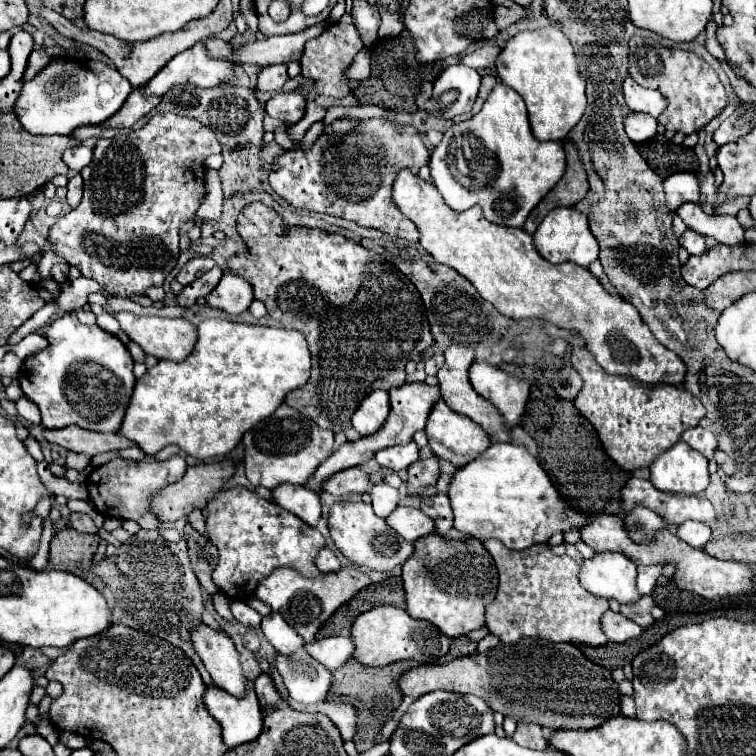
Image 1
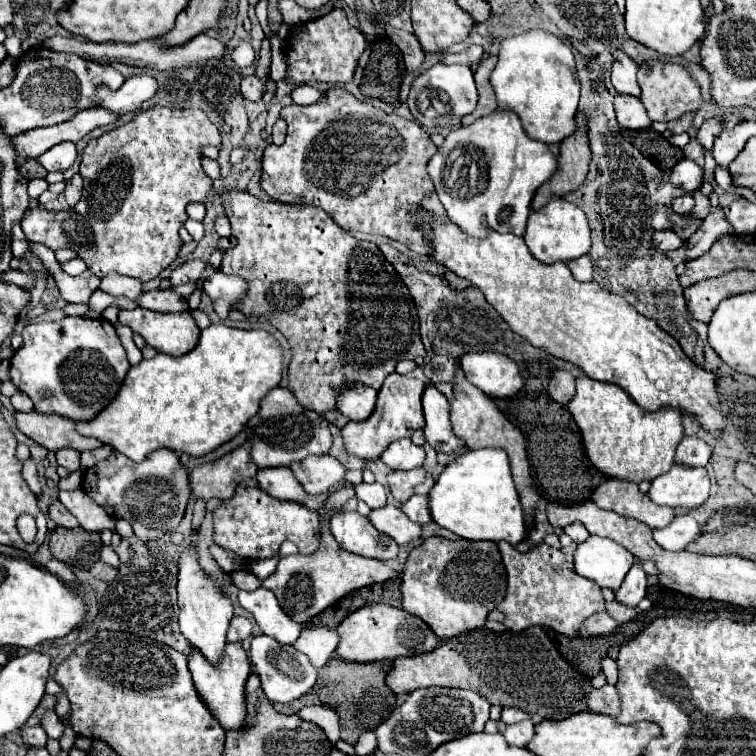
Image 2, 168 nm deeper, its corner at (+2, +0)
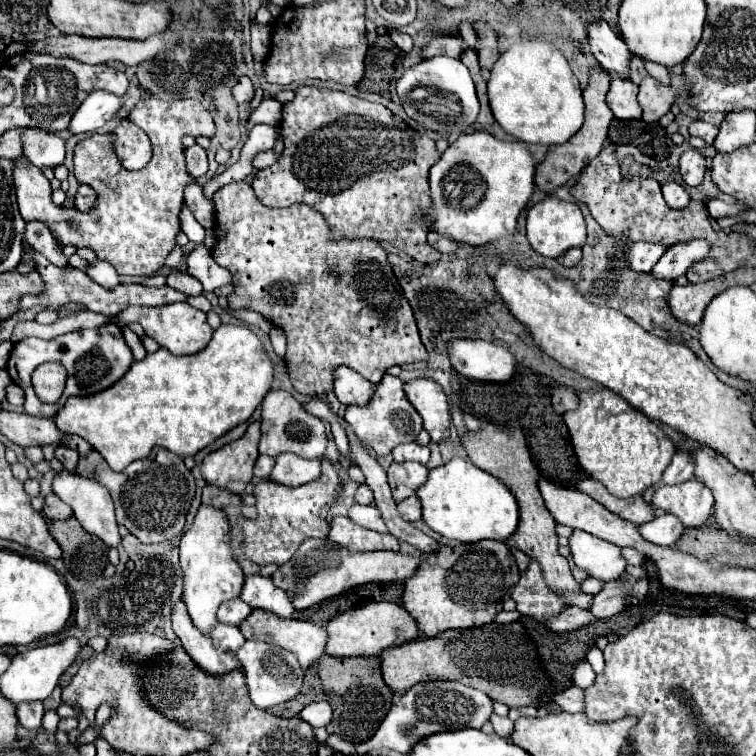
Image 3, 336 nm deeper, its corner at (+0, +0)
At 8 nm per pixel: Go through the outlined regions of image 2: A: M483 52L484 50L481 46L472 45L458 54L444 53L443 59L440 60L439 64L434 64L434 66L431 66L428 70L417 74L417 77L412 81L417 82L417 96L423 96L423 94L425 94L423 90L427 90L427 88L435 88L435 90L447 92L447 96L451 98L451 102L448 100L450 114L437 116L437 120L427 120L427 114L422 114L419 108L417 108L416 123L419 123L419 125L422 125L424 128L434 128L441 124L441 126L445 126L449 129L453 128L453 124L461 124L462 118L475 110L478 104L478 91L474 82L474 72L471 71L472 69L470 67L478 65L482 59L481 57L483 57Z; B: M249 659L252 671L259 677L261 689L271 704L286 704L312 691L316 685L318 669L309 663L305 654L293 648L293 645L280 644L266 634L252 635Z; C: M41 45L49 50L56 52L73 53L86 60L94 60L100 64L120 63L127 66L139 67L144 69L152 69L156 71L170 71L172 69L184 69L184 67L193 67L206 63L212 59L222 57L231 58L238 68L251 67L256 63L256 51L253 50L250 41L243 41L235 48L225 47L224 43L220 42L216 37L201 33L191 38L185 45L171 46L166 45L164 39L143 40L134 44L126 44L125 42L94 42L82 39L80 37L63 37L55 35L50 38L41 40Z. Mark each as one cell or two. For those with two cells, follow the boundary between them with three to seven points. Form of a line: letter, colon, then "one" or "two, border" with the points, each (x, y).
A: two, border (440, 63), (460, 63), (470, 66)
B: one
C: one

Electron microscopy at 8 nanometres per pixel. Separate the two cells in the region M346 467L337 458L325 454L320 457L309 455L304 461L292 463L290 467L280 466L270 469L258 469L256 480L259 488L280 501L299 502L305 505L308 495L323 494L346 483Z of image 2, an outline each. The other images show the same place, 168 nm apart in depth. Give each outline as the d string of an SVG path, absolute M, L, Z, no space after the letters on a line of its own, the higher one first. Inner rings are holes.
M329 454L320 457L309 455L304 461L292 463L289 470L307 495L323 494L346 483L346 467Z
M280 466L270 469L258 469L256 480L259 488L280 501L299 502L305 505L308 496L289 467Z

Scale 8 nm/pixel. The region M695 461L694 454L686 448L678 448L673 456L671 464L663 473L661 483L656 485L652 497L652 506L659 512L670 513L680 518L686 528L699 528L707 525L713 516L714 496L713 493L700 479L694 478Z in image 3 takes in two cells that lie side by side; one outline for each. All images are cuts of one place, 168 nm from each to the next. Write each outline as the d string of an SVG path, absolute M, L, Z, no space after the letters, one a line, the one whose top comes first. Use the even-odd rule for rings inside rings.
M678 448L677 453L673 456L671 464L667 466L663 473L661 483L680 484L694 478L695 461L694 454L686 448Z
M692 478L680 484L656 485L652 506L659 512L670 513L680 518L686 528L707 525L713 516L713 493L700 479Z

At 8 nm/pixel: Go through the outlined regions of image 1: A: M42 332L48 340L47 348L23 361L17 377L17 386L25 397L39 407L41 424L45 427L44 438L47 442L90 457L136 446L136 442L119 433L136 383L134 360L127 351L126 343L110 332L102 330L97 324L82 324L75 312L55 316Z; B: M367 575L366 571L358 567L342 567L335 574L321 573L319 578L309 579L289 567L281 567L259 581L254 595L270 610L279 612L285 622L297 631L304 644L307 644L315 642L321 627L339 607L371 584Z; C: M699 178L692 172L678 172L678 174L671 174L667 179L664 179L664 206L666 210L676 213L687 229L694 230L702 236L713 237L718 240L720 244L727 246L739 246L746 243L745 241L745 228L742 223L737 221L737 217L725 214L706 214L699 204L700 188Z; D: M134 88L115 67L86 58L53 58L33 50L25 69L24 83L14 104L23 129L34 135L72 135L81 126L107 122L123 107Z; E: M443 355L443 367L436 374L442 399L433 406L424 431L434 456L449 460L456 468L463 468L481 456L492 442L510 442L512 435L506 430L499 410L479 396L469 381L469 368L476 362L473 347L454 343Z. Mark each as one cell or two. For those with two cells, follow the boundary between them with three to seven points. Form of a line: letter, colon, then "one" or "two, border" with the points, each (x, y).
A: two, border (45, 429), (56, 429), (73, 424), (94, 431), (118, 433)
B: one
C: two, border (698, 203), (686, 201), (677, 209), (676, 213)
D: two, border (53, 59), (31, 79), (24, 81)
E: two, border (441, 399), (454, 411), (470, 417), (492, 441)

